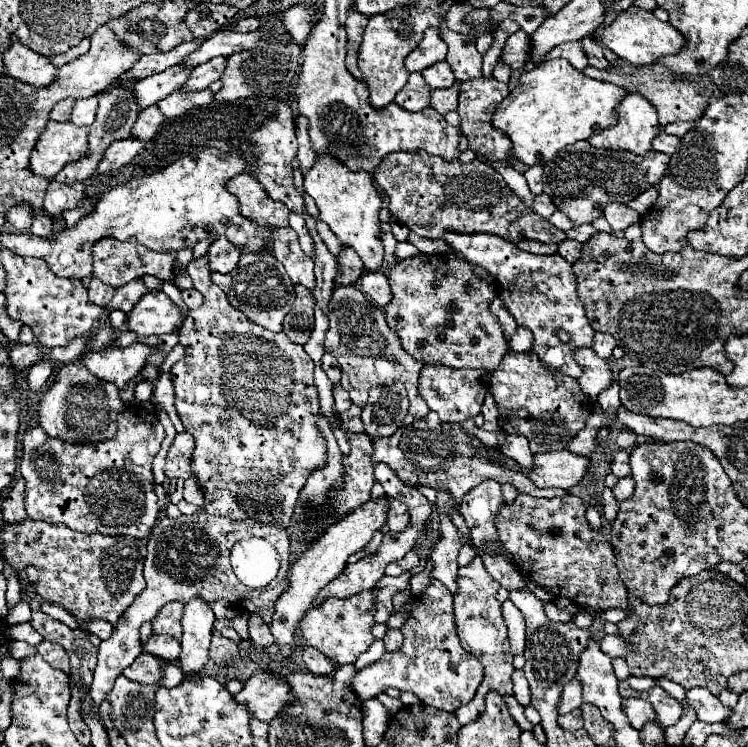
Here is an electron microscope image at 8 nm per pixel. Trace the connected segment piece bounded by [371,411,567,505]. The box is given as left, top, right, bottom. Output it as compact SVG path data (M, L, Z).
M429 411L427 417L421 421L415 421L413 425L399 427L389 439L375 439L373 443L375 451L371 455L373 465L385 463L389 465L395 475L409 487L429 485L435 491L447 491L451 493L453 501L459 505L463 495L477 487L485 479L493 479L497 483L511 483L519 493L527 493L531 497L561 497L567 491L565 489L539 489L527 475L521 471L509 469L503 463L499 463L493 457L487 457L487 447L481 445L481 441L467 433L459 423L445 423L439 419L437 413Z

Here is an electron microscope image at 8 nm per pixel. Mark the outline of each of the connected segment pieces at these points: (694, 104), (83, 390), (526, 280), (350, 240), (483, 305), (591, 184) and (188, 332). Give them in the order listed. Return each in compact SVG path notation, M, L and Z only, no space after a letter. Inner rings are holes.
M655 63L653 67L635 67L635 65L609 65L607 69L585 67L583 73L587 77L597 79L597 81L607 81L607 83L619 85L627 93L643 95L657 109L661 127L665 127L667 123L673 123L677 119L681 119L681 121L695 121L695 119L699 119L705 103L711 97L721 95L719 89L709 79L709 75L677 75L677 73L669 71L667 67L663 67L659 63Z
M75 361L59 371L57 381L43 395L39 405L39 425L55 439L69 443L99 443L115 437L117 415L123 407L125 405L119 399L119 389L113 383L93 377L81 367L79 361Z
M449 231L445 233L443 241L449 247L453 247L455 253L463 255L469 263L485 269L495 279L503 307L515 317L519 327L527 327L533 333L531 351L541 357L543 365L579 379L581 367L579 363L575 363L573 351L581 347L591 347L595 331L585 319L583 303L577 297L577 285L575 285L571 263L565 261L561 255L525 253L517 245L507 243L499 235L491 235L491 233L465 235L465 233ZM555 329L569 331L571 341L567 343L559 341Z
M321 153L315 157L313 167L303 175L303 187L317 203L319 219L331 227L337 239L345 247L355 249L355 253L363 259L365 269L379 269L383 265L383 247L379 241L381 197L371 175L367 171L351 171L333 153Z
M453 253L447 255L415 255L409 259L401 259L393 265L389 273L389 283L393 291L393 299L389 307L385 307L385 319L387 325L397 333L401 347L409 351L417 361L425 365L445 365L451 369L485 369L495 371L503 359L503 355L509 351L503 329L499 321L489 311L489 301L497 297L497 291L481 279L473 267L457 259Z
M577 141L563 147L549 163L545 163L545 193L553 199L559 211L567 213L575 225L591 223L603 215L609 203L629 203L645 189L655 185L665 167L669 155L649 151L649 155L629 155L627 151L601 151L591 147L587 141Z
M207 255L191 259L187 273L194 288L203 293L203 305L189 311L179 329L179 343L185 347L185 357L171 367L171 381L183 427L195 439L191 465L197 485L203 491L203 509L235 521L255 519L287 529L299 491L313 471L325 467L327 459L325 439L317 427L319 397L313 383L315 365L301 345L285 339L285 333L265 331L229 305L221 287L211 281Z

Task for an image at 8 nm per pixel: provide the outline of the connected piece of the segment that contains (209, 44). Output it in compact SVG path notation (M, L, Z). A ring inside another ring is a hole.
M231 29L225 31L217 31L213 33L209 39L205 39L197 51L193 51L191 55L187 55L181 61L181 67L197 67L201 63L207 63L213 57L229 57L231 53L237 51L245 51L245 49L253 49L257 45L257 41L261 39L261 31L255 33L235 33Z

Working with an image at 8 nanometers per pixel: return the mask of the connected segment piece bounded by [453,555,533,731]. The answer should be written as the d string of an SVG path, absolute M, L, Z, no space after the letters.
M479 555L473 559L471 565L461 567L459 571L461 571L461 575L457 579L457 583L459 583L459 595L453 601L453 605L455 605L453 615L455 615L457 635L459 635L461 647L483 663L485 675L483 675L483 683L479 685L479 689L477 689L475 697L471 699L471 703L465 705L465 707L461 707L455 713L455 717L459 719L461 725L471 723L473 719L477 719L483 713L483 709L485 709L485 695L489 691L497 691L505 699L505 703L507 703L511 715L515 717L515 721L519 723L519 727L523 731L531 731L533 723L529 723L525 719L523 705L513 697L513 683L511 683L511 673L515 671L515 667L513 667L513 653L511 653L509 639L507 639L507 627L505 627L505 621L501 617L501 603L495 599L497 589L501 585L487 573L487 569L483 567L483 559Z

